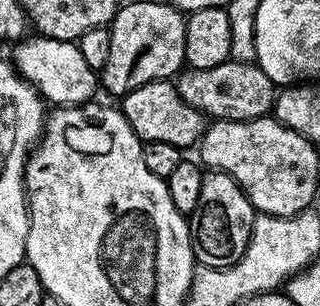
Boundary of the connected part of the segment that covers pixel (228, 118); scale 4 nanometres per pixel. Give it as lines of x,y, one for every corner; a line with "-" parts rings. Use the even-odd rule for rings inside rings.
229,60
214,68
186,68
177,75
180,96
201,110
207,119
219,122
253,122
267,117
274,109
276,87
254,62

